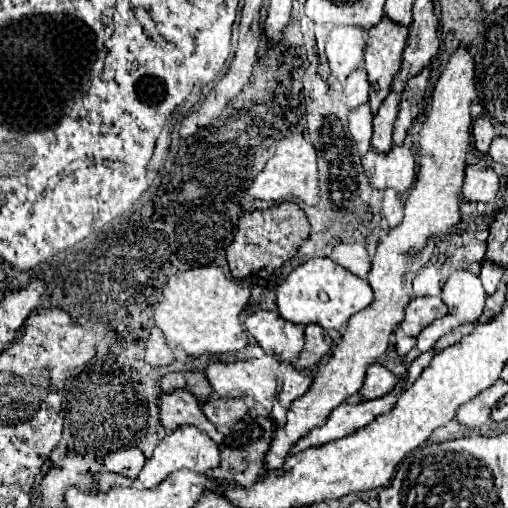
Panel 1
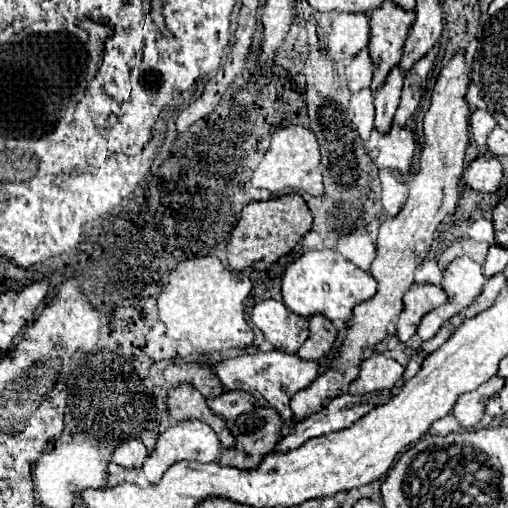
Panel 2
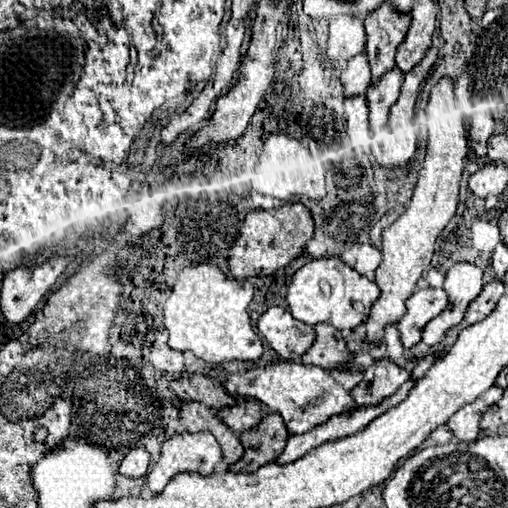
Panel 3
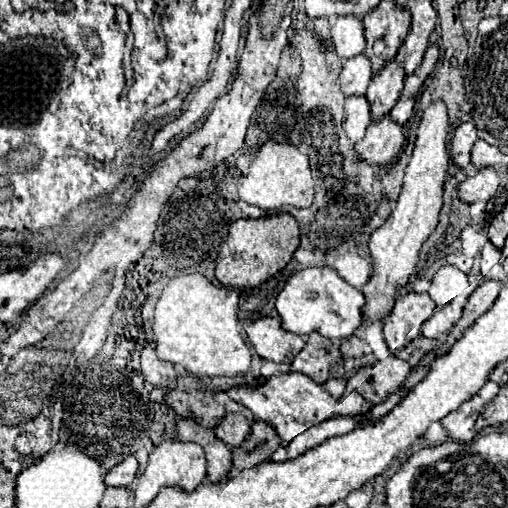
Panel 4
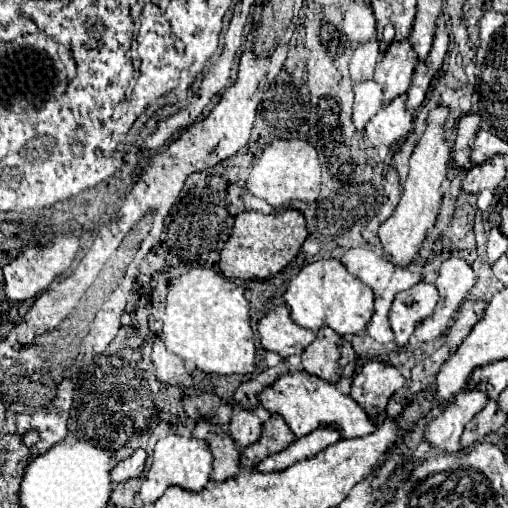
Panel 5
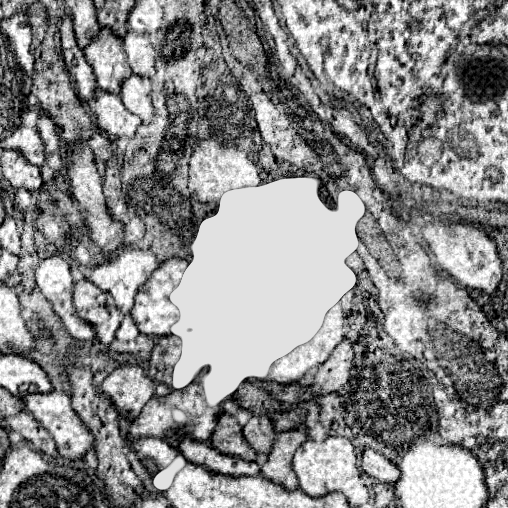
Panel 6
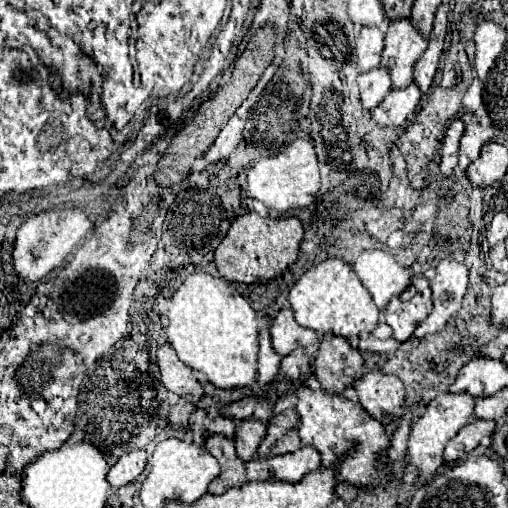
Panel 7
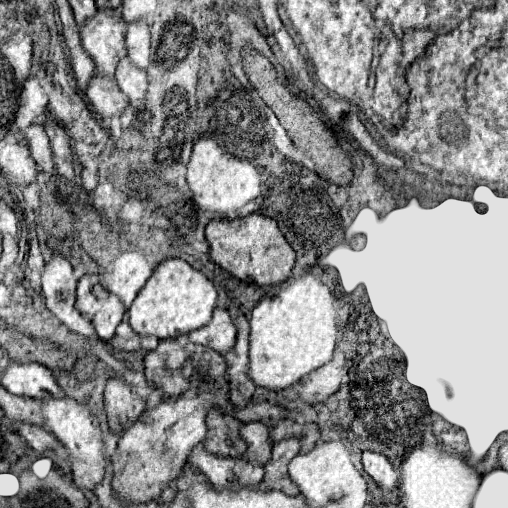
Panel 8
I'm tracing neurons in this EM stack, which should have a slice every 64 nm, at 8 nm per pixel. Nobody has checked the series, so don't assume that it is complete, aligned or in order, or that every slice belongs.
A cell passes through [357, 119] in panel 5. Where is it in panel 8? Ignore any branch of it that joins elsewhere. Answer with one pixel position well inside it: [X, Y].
[132, 80]

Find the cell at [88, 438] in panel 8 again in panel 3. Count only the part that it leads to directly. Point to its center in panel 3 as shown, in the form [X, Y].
[465, 423]

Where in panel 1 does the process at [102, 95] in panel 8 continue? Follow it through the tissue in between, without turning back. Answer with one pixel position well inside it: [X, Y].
[396, 170]

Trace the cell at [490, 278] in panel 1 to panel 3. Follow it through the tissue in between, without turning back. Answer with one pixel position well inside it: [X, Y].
[503, 256]

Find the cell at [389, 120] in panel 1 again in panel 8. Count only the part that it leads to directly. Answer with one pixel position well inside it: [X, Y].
[103, 33]

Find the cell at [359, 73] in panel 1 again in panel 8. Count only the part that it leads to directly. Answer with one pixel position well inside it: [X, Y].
[137, 32]

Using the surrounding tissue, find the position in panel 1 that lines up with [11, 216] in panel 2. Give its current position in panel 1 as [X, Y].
[13, 207]

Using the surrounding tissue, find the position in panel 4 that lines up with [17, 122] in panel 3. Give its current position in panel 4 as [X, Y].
[15, 127]

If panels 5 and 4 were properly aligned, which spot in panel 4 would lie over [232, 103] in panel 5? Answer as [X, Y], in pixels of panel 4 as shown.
[225, 110]

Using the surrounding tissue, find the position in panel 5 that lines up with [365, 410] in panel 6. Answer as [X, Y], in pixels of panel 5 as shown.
[142, 410]

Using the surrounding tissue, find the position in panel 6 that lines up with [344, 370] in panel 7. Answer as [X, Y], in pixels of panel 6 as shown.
[163, 370]

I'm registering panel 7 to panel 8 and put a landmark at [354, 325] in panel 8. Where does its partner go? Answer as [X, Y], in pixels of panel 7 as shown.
[153, 325]

